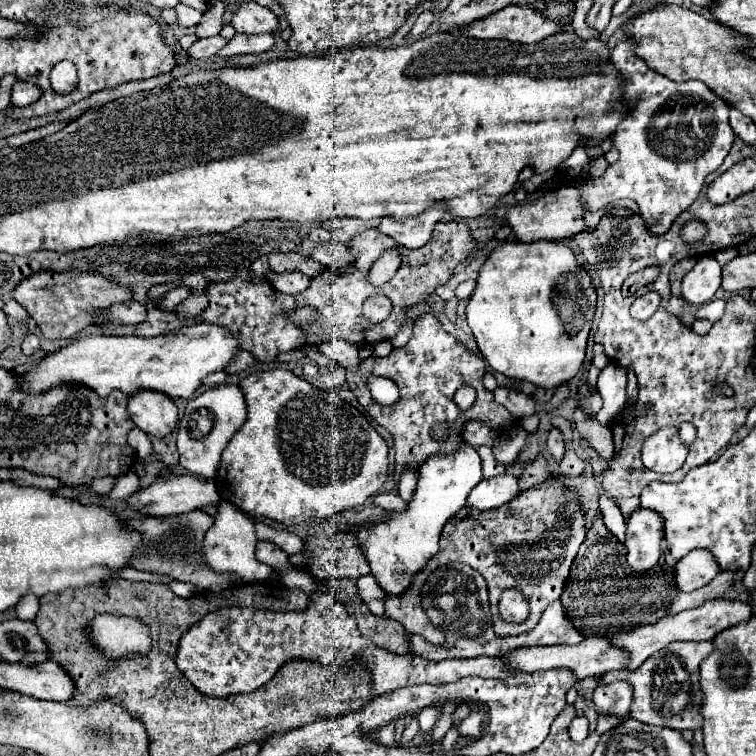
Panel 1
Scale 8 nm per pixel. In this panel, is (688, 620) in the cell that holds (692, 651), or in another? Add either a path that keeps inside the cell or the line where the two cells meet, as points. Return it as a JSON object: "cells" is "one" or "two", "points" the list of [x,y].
{"cells":"two","points":[[626,669],[629,671],[637,670],[652,654],[659,652],[673,641],[711,641]]}

